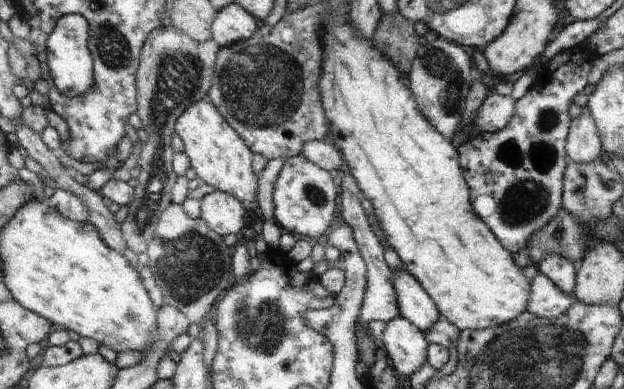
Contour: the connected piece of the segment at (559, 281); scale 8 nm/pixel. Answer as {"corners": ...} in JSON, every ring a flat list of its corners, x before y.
{"corners":[[545,255,536,265,536,269,543,274,561,293,572,296,575,287,574,273,576,264,567,261,561,255]]}

